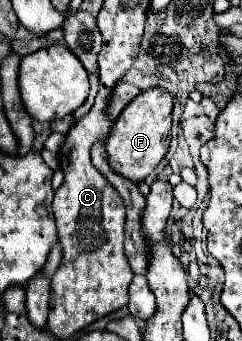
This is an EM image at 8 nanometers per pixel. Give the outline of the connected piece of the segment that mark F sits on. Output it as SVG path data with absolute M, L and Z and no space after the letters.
M151 87L143 93L139 93L117 117L113 123L105 149L109 155L109 165L115 173L123 175L125 179L139 183L143 181L165 157L171 141L171 111L173 111L173 97L161 89Z

